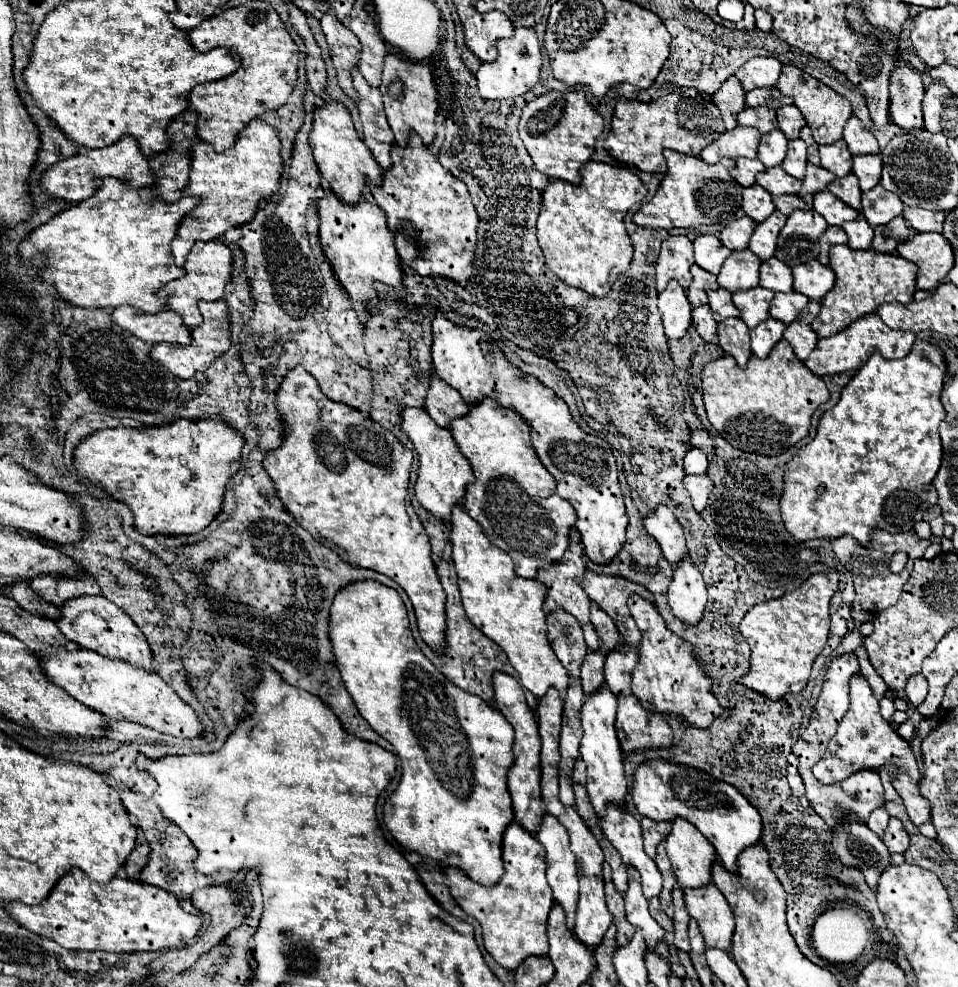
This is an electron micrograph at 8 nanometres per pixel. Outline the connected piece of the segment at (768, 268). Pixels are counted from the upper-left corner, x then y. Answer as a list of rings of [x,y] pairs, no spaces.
[[[769,258],[761,264],[759,286],[769,288],[773,292],[791,292],[793,290],[793,274],[791,268],[777,258]]]

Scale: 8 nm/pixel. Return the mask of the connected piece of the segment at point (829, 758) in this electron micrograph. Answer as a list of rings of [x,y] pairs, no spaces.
[[[861,672],[851,676],[849,688],[851,688],[851,692],[849,692],[849,698],[851,698],[849,710],[843,716],[843,720],[839,722],[839,730],[833,736],[833,740],[829,742],[829,748],[827,748],[825,756],[815,764],[815,768],[813,768],[815,778],[823,784],[835,784],[835,782],[841,782],[841,780],[849,778],[853,772],[857,772],[861,768],[879,770],[887,762],[895,762],[897,764],[897,776],[893,778],[893,786],[895,786],[897,794],[903,798],[903,804],[907,808],[907,814],[909,814],[911,822],[915,826],[931,822],[931,806],[929,806],[927,798],[921,796],[921,790],[919,790],[921,772],[917,768],[917,762],[915,762],[915,756],[911,752],[909,742],[903,740],[895,732],[895,728],[881,718],[879,700],[875,698],[867,678]]]

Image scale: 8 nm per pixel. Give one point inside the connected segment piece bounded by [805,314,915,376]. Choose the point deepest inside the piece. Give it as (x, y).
(850, 349)

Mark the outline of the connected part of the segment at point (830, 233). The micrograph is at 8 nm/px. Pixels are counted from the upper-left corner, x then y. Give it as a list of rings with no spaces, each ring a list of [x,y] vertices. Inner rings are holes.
[[[829,226],[827,232],[819,238],[821,252],[819,252],[819,262],[829,264],[829,248],[835,244],[847,244],[847,234],[841,226]]]

